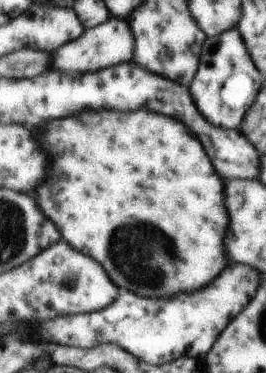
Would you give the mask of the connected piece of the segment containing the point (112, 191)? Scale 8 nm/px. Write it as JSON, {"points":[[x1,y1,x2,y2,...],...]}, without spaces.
{"points":[[84,110,82,114,48,122,44,128,40,128,40,136,42,136,42,148,50,156,52,164,48,166,44,182,40,182,40,186,34,190,33,195,37,205,60,230,62,240,67,241,74,250,91,256,99,262,106,274,112,278,112,282,119,288,128,288,129,291,132,290,142,296,172,296,172,294,178,294,178,290,192,292,192,290,208,286,210,280,214,280,214,276,218,276,220,270,226,268,228,262,226,262,226,252,224,252,224,234,228,226,228,212,224,206,224,186,222,186,222,180,216,178,218,174,212,168,202,144,194,138,194,134,190,134,190,130,186,130,182,122,164,114,150,114,150,110,136,110,136,112,118,112,118,110,88,110,86,112]]}

